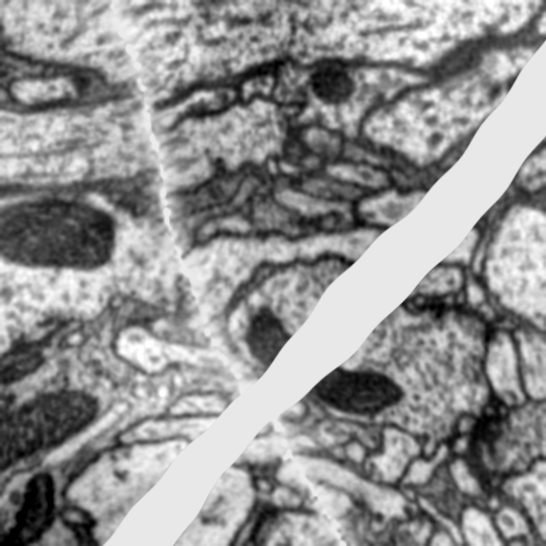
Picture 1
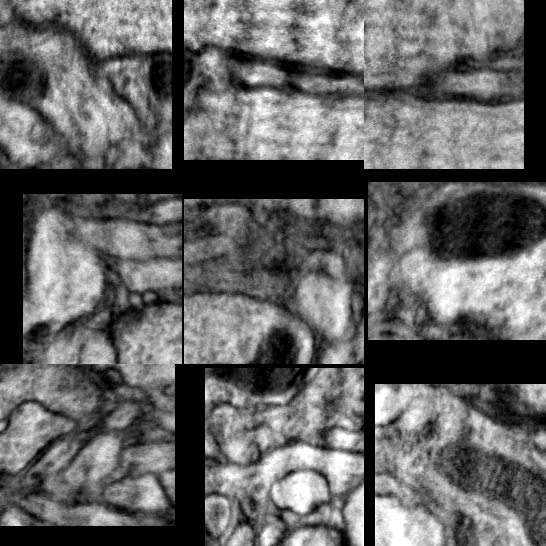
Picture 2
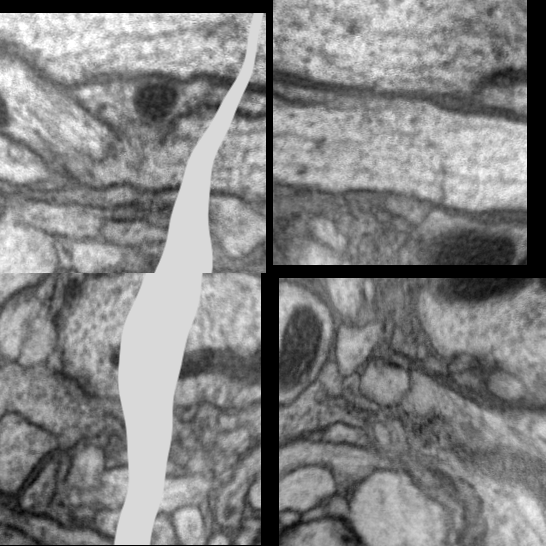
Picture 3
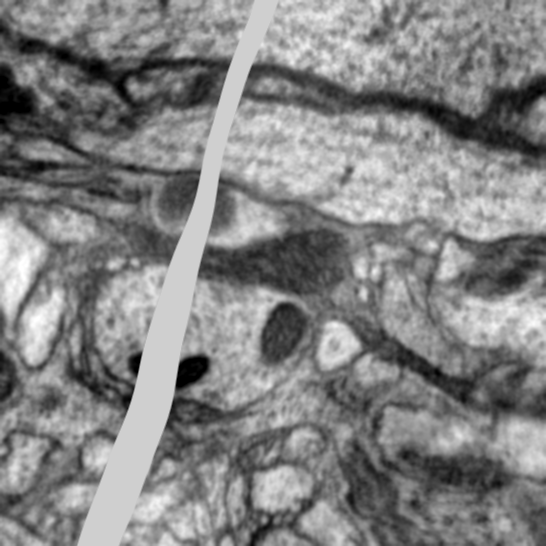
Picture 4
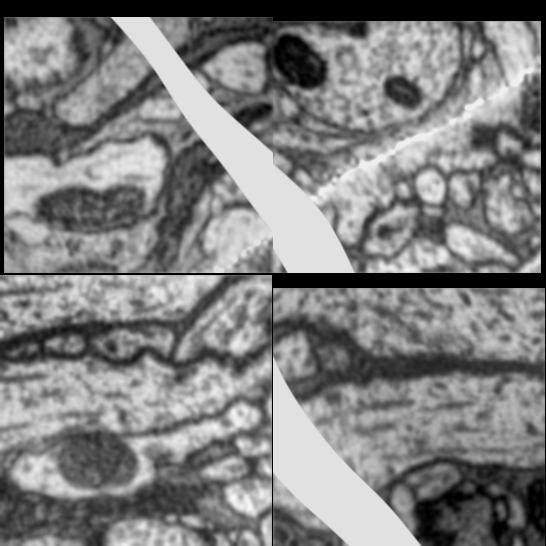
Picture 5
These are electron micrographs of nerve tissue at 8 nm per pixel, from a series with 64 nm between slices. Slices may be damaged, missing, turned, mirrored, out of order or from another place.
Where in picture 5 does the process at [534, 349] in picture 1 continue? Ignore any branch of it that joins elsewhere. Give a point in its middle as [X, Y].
[512, 40]

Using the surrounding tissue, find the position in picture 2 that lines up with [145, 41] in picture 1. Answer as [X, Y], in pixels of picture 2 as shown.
[383, 25]

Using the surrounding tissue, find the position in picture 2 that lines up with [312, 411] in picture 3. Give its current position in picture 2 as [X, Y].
[308, 413]

